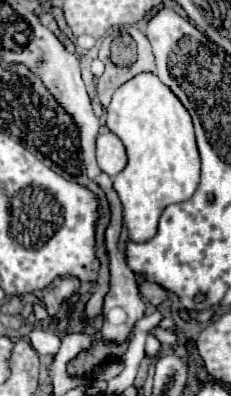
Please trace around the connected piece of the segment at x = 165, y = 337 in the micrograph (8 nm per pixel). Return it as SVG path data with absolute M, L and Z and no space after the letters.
M152 329L152 331L160 339L162 345L176 345L176 341L178 341L176 331L172 331L172 329Z

